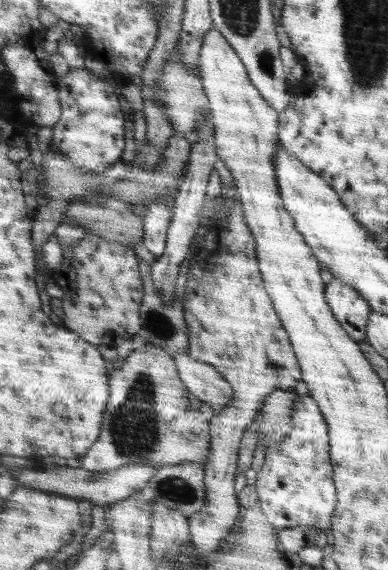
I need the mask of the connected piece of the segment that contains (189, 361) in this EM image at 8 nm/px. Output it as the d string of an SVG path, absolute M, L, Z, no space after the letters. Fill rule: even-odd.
M172 355L178 373L186 388L201 402L207 403L214 413L223 411L234 399L233 386L213 365L196 361L188 355Z

